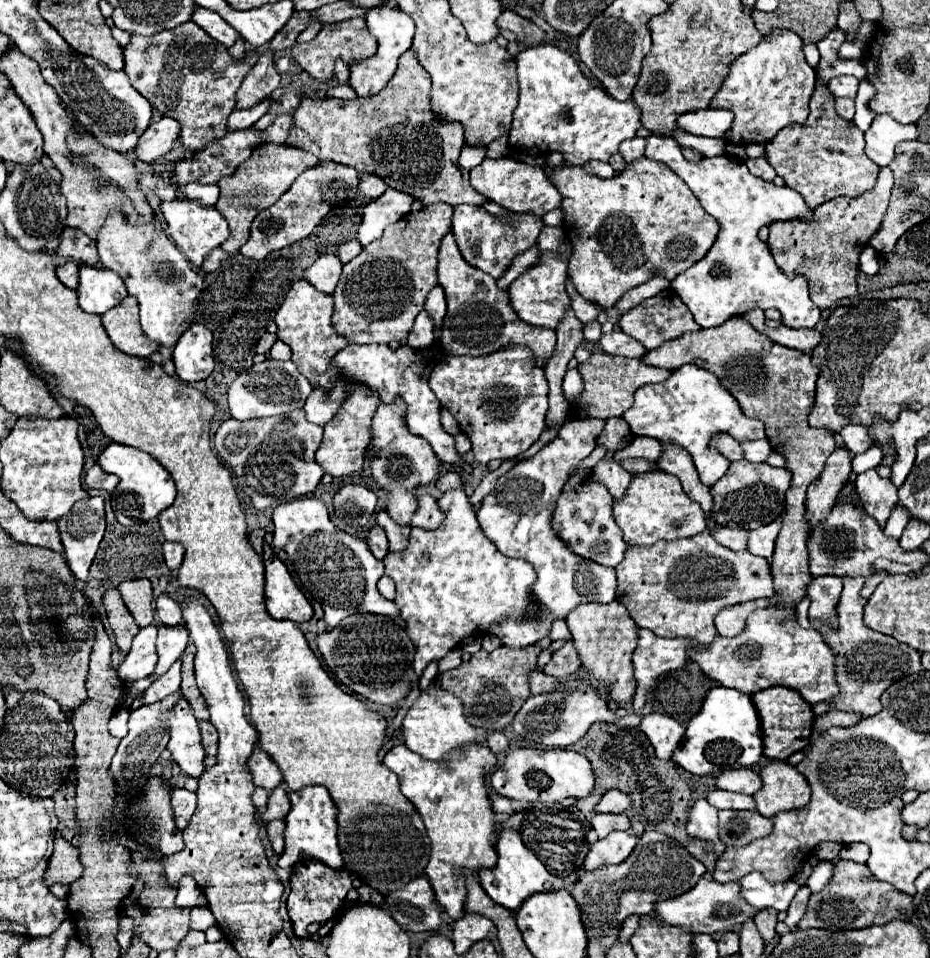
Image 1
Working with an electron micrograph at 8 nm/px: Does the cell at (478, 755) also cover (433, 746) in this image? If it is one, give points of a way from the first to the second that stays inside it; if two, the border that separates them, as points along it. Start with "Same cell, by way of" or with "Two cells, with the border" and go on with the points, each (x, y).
Two cells, with the border (402, 742), (411, 751), (423, 757), (423, 759), (438, 763), (444, 763), (451, 759), (451, 755), (456, 750), (472, 744), (479, 744)

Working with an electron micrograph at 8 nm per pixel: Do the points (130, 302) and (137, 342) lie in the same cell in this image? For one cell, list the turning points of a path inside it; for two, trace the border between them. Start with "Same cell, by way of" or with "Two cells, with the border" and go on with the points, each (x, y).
Same cell, by way of (130, 324)

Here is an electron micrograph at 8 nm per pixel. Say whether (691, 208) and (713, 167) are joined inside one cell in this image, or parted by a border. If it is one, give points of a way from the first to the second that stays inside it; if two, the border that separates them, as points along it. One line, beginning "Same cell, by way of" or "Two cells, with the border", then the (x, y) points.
Two cells, with the border (669, 166), (685, 181), (689, 189), (693, 191), (703, 209), (719, 222), (720, 229), (716, 240)

